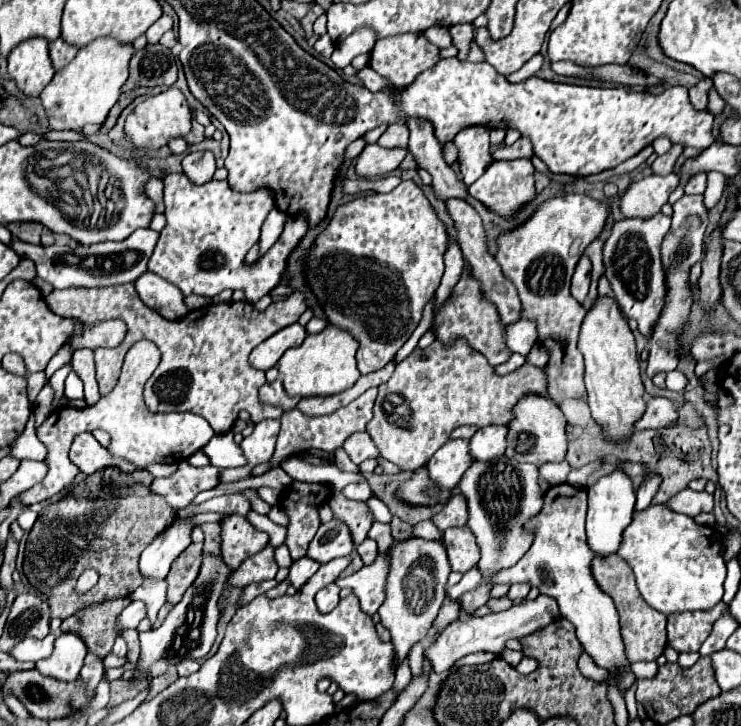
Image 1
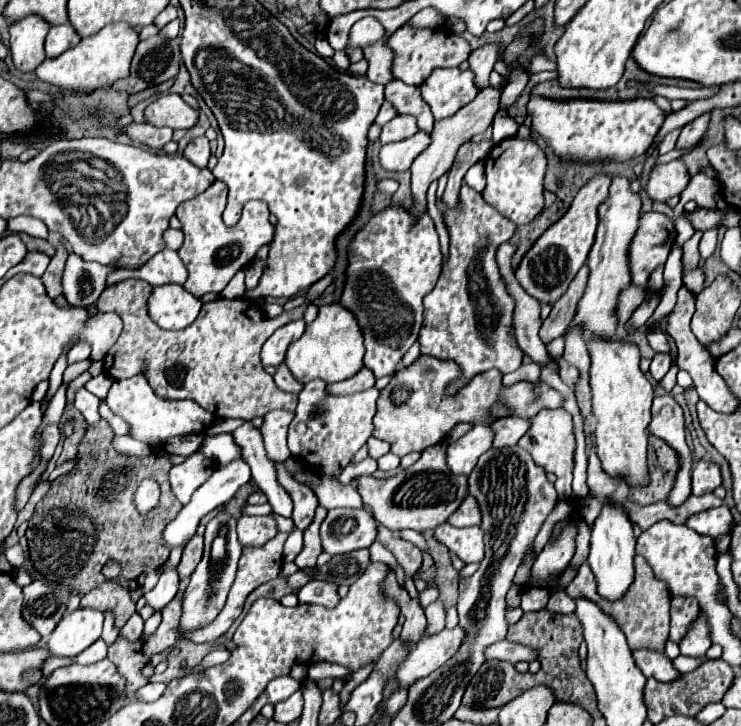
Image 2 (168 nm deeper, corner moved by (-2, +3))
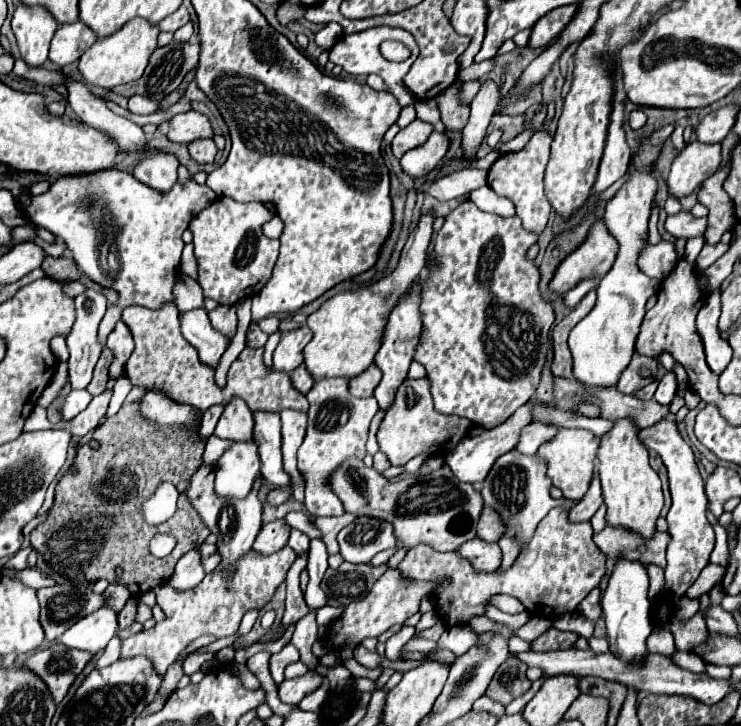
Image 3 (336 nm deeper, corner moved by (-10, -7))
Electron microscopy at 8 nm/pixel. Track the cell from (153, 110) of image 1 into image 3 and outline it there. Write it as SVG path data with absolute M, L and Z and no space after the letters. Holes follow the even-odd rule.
M189 110L185 114L177 114L171 118L167 138L171 142L189 144L189 142L199 140L199 138L213 138L213 128L211 128L205 114Z

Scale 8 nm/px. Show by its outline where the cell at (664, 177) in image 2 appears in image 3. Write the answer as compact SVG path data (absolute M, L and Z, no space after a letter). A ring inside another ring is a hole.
M689 142L673 160L667 186L675 198L691 194L701 182L713 176L721 164L721 144Z

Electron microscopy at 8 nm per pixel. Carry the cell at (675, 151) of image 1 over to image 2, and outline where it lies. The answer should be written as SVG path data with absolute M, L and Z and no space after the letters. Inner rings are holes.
M703 114L703 116L695 118L693 122L685 124L681 128L681 134L679 134L679 140L677 140L675 148L677 150L687 150L687 148L695 146L703 138L703 134L707 130L707 124L709 124L709 114Z

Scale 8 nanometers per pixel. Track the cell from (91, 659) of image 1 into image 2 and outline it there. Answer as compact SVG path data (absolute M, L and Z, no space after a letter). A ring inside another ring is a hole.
M99 638L97 642L93 642L87 650L83 650L79 656L75 656L71 662L77 662L77 664L93 664L93 662L99 662L107 656L107 646L105 642Z

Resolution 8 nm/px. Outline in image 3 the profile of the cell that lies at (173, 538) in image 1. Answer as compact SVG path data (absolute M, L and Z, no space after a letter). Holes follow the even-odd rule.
M255 440L233 442L217 462L217 494L227 498L245 498L253 488L259 468L261 462Z

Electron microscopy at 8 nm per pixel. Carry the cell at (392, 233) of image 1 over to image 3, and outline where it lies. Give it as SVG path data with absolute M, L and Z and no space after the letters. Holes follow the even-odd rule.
M423 274L423 278L411 288L411 292L405 294L405 296L399 300L399 304L393 308L393 312L391 312L391 316L389 316L389 320L387 320L383 344L381 344L381 348L379 348L377 356L375 356L375 364L381 368L383 378L381 378L379 386L375 388L375 394L373 394L373 396L375 396L375 400L377 400L377 404L379 404L379 410L385 410L385 412L391 408L397 388L399 388L401 382L407 378L407 370L409 370L409 366L411 366L411 362L413 362L413 352L415 352L415 348L417 348L417 344L419 344L419 334L421 334L421 330L423 330L421 312L419 312L419 300L421 300L419 294L421 294L421 286L423 286L423 282L425 282L425 276L427 276L427 274Z

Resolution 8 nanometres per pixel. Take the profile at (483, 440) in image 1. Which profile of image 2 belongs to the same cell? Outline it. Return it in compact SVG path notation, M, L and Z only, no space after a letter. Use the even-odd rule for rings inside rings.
M507 416L507 418L499 418L491 424L493 430L493 448L507 448L507 446L515 446L519 442L519 438L529 430L529 420L517 418L517 416Z

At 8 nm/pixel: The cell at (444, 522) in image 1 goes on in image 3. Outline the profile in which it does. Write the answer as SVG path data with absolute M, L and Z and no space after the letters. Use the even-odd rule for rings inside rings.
M489 506L483 508L483 514L477 526L477 536L485 542L499 542L499 538L503 536L503 520Z

